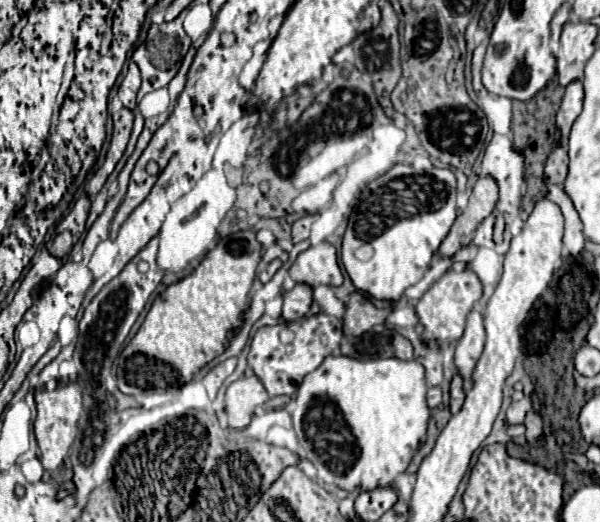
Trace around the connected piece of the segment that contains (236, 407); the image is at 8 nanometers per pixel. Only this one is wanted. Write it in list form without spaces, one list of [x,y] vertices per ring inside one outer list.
[[[246,374],[240,380],[232,382],[226,390],[226,412],[228,412],[228,424],[232,428],[244,428],[248,426],[254,408],[262,406],[268,400],[268,392],[262,386],[260,378],[256,374]]]

